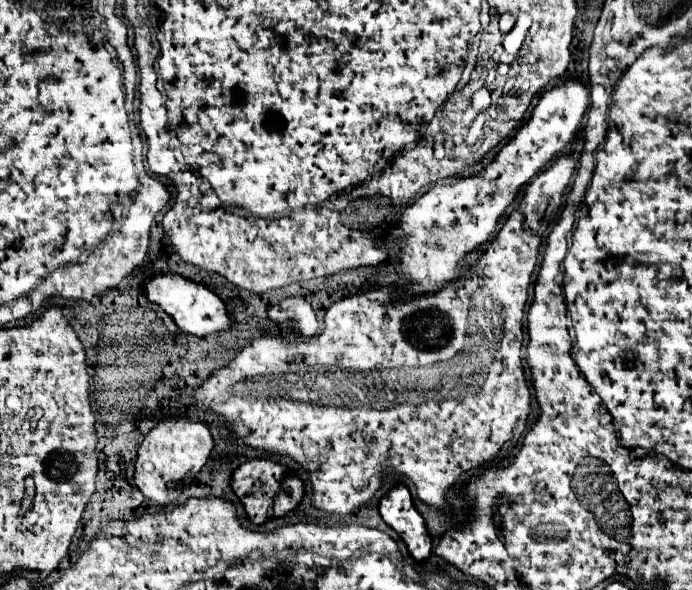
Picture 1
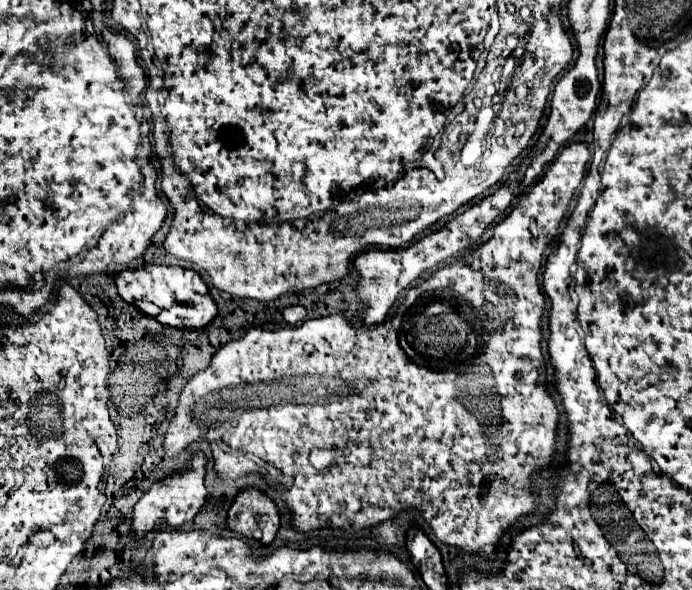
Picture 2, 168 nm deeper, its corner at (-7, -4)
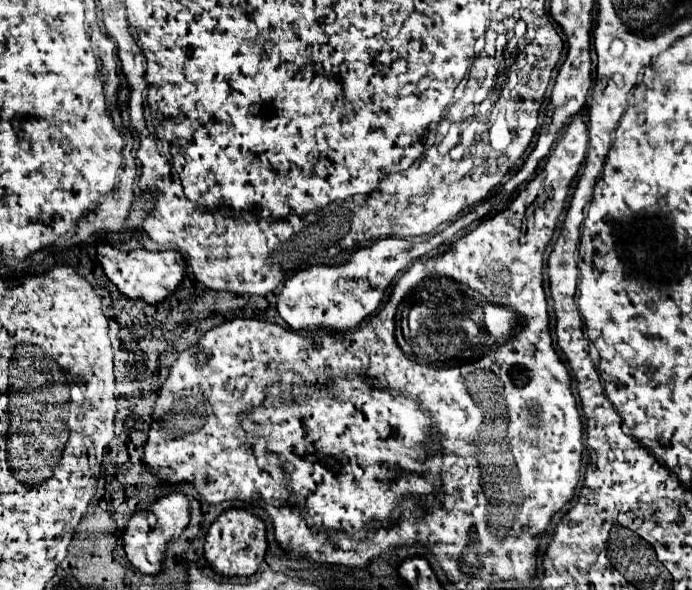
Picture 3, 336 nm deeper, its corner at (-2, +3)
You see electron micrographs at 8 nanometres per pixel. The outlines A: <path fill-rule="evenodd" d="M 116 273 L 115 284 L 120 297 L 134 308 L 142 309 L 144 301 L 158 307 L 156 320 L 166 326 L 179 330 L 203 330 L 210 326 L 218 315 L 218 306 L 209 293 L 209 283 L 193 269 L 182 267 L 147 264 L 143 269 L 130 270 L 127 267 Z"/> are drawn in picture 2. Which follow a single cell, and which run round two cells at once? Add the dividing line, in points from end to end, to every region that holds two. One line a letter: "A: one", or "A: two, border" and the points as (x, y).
A: one

